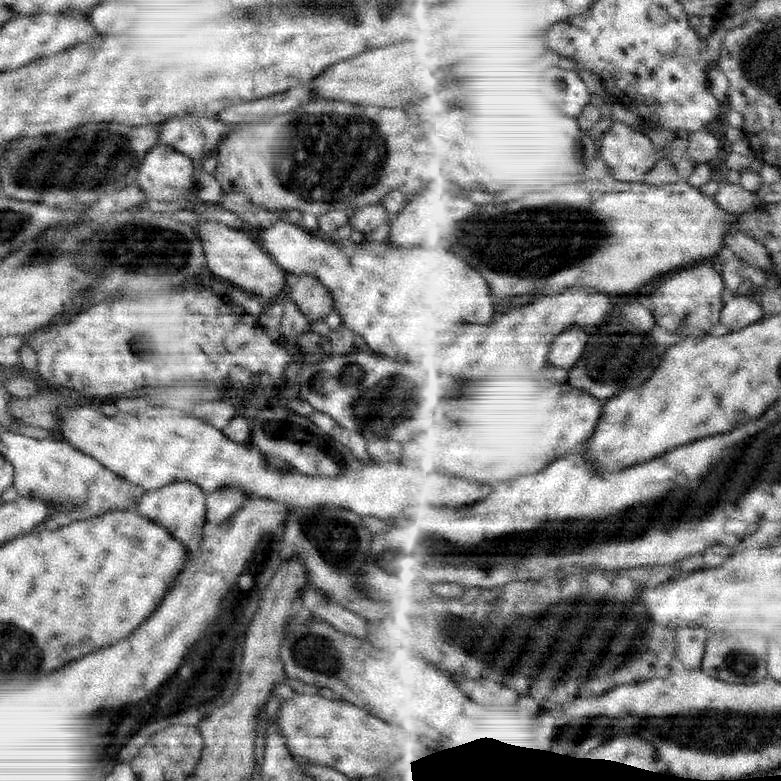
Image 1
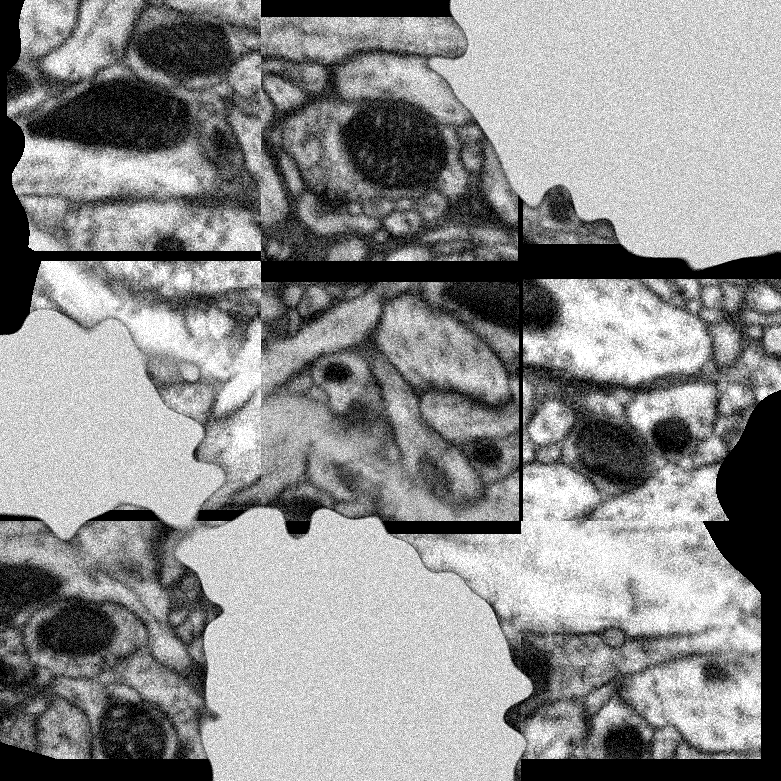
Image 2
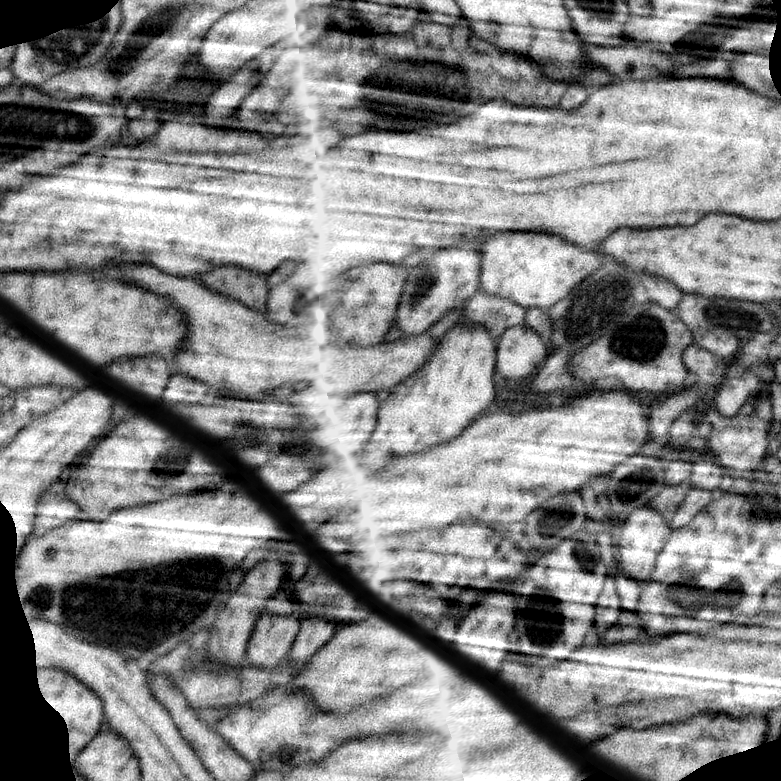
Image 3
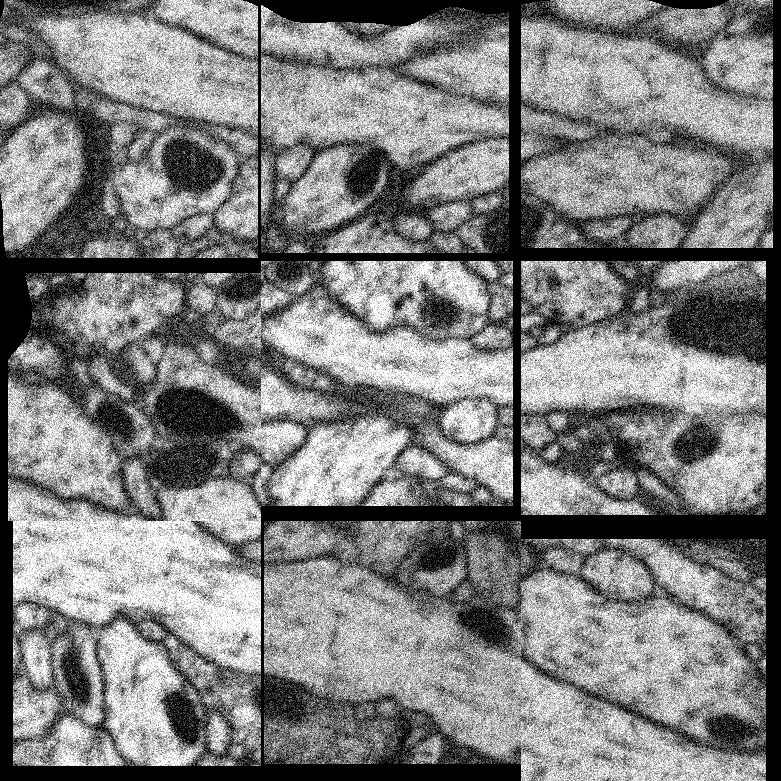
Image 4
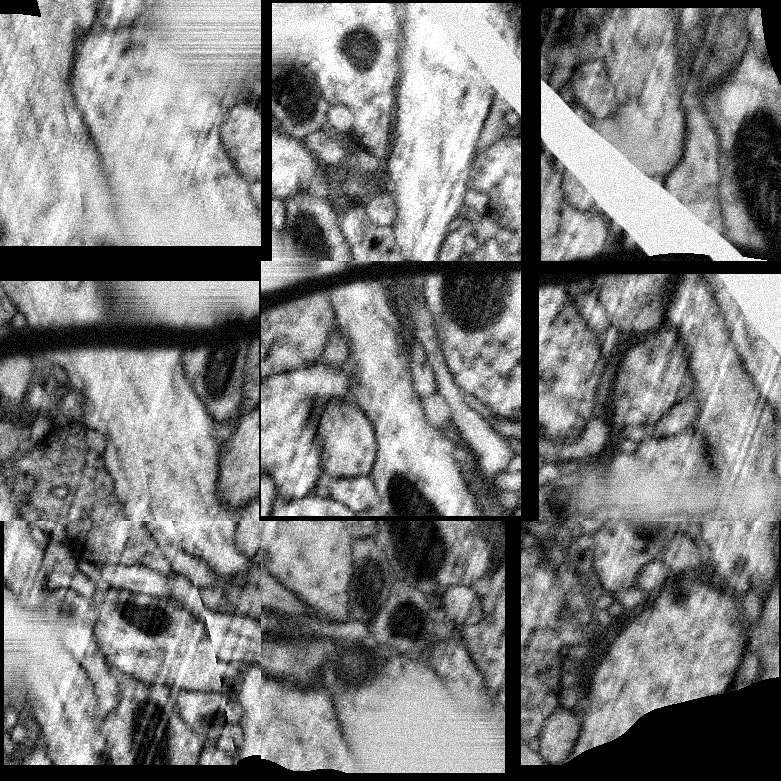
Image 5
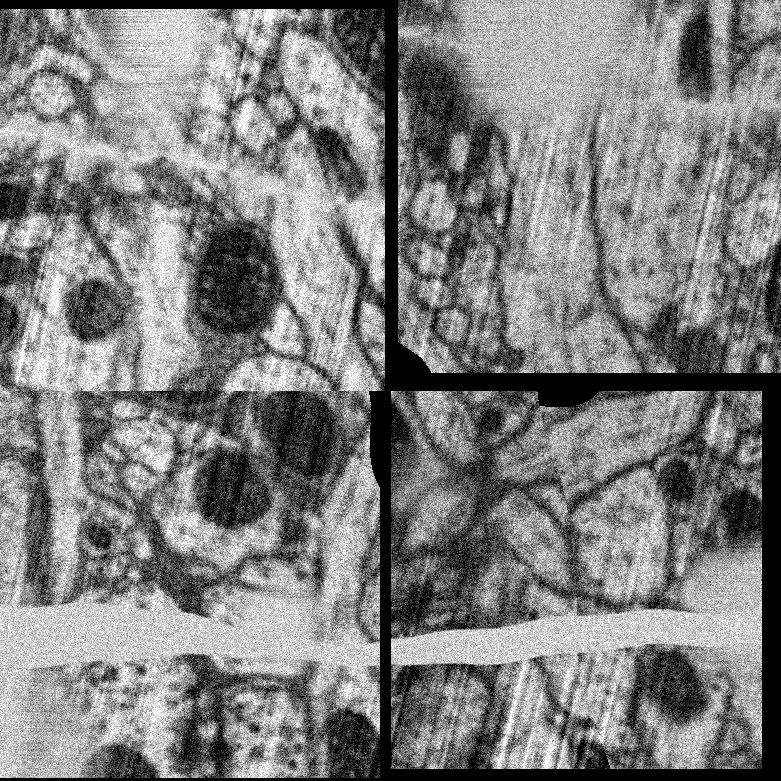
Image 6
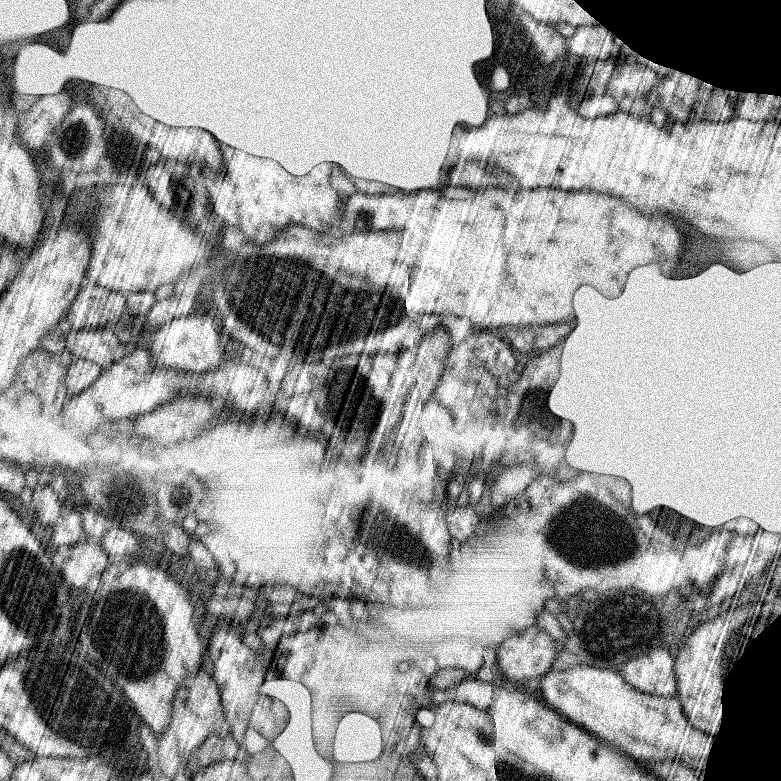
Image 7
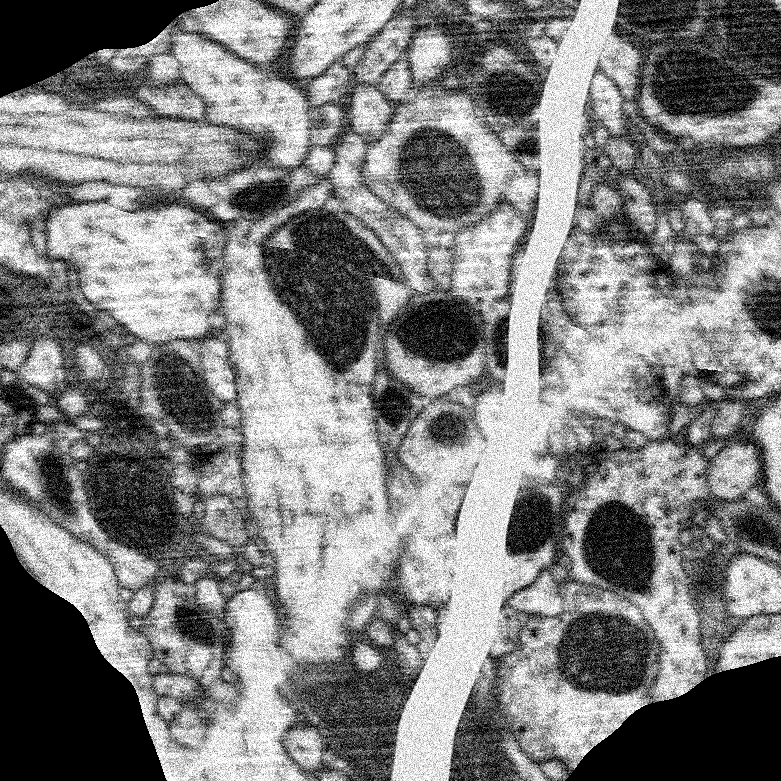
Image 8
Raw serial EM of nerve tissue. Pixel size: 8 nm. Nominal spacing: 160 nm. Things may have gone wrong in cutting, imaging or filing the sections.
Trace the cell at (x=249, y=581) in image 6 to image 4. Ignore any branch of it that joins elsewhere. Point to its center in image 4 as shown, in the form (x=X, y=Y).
(x=290, y=163)

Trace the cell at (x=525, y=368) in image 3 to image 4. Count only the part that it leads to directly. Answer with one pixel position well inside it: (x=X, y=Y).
(x=272, y=444)

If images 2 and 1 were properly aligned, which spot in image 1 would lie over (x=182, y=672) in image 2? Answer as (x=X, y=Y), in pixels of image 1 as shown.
(x=294, y=759)

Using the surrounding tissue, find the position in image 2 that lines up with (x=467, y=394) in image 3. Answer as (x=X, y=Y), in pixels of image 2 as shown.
(x=495, y=393)

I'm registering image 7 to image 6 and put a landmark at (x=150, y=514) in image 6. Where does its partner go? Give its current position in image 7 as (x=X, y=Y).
(x=153, y=551)

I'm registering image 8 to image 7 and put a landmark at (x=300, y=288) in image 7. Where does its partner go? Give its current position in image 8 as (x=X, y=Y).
(x=299, y=292)

